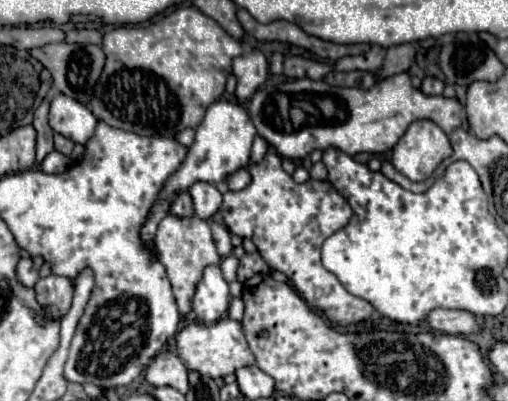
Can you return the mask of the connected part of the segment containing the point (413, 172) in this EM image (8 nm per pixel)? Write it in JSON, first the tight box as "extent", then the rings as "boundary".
{"extent":[392,120,450,182],"boundary":[[[416,120],[392,148],[392,164],[406,178],[420,182],[450,156],[448,136],[432,120]]]}

